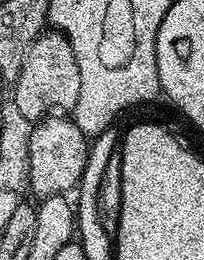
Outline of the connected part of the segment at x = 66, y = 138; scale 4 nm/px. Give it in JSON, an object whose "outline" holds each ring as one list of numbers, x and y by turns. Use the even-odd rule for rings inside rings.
{"outline":[[61,113,45,116,34,126,31,133,27,187,30,187,37,197,72,192,80,184,81,174,87,165,89,144,90,140,72,118]]}

